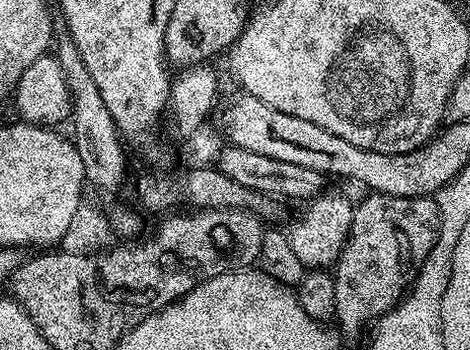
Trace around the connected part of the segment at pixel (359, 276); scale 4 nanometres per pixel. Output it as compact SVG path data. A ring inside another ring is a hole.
M365 194L365 199L352 209L352 224L344 248L334 264L334 305L335 320L345 323L352 331L360 331L364 326L380 318L404 298L420 266L428 260L436 234L440 232L440 208L432 197L402 197L394 195Z

